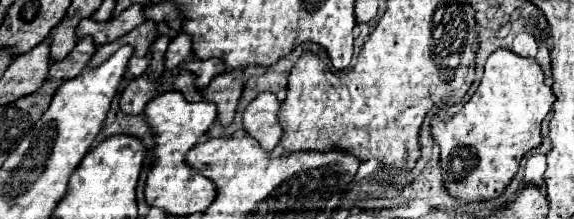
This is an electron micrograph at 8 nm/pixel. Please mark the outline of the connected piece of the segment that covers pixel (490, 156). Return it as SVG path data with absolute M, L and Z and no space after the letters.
M507 48L495 50L485 64L485 74L477 92L469 98L463 108L449 116L441 118L435 116L431 122L431 134L439 142L441 148L441 168L443 168L443 182L451 196L459 200L489 200L503 192L503 188L511 182L517 174L519 160L531 150L541 144L541 122L551 112L555 94L543 82L543 70L535 58L523 58Z

